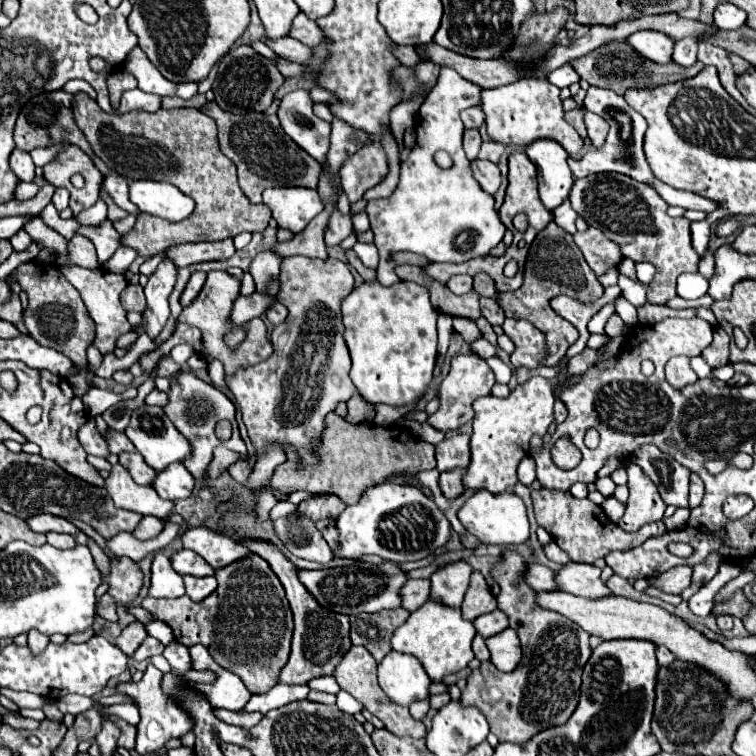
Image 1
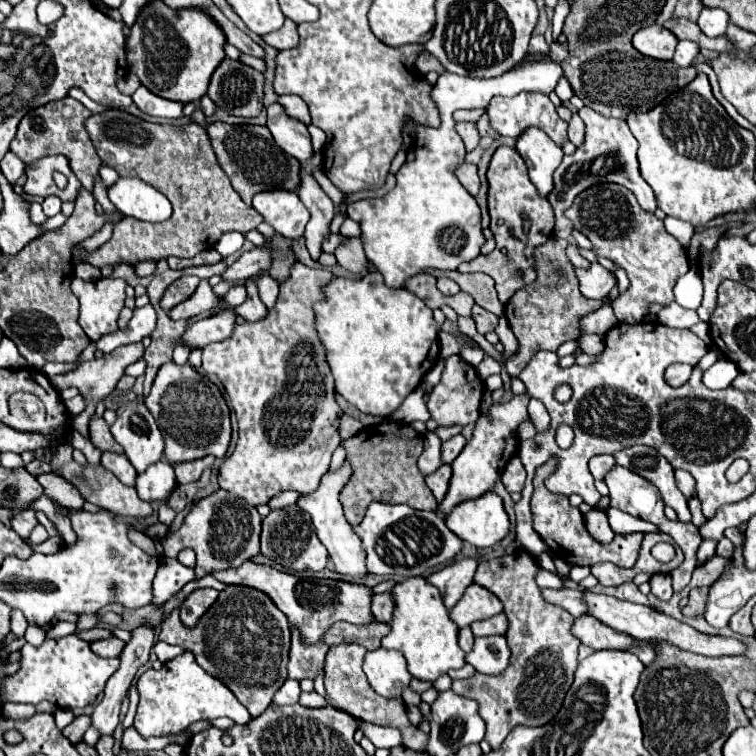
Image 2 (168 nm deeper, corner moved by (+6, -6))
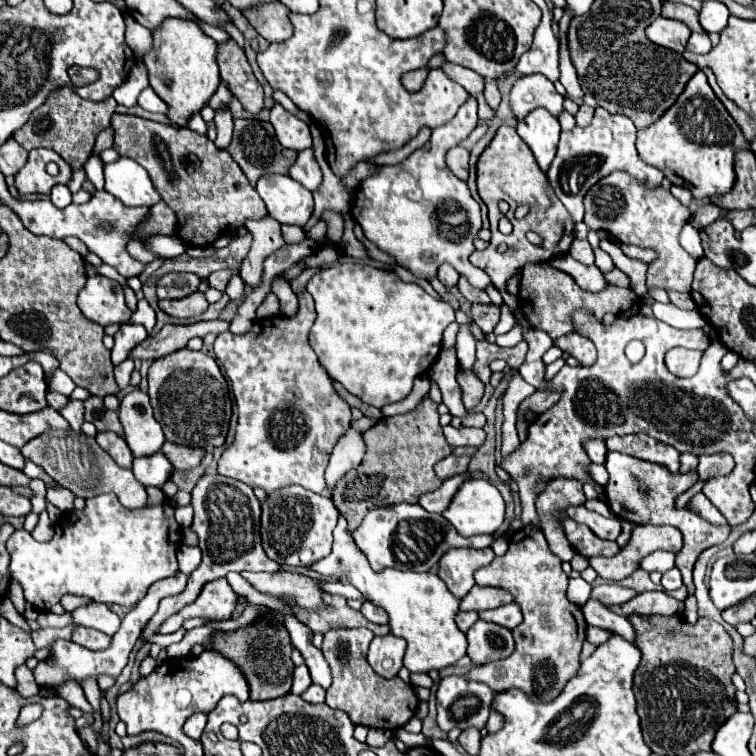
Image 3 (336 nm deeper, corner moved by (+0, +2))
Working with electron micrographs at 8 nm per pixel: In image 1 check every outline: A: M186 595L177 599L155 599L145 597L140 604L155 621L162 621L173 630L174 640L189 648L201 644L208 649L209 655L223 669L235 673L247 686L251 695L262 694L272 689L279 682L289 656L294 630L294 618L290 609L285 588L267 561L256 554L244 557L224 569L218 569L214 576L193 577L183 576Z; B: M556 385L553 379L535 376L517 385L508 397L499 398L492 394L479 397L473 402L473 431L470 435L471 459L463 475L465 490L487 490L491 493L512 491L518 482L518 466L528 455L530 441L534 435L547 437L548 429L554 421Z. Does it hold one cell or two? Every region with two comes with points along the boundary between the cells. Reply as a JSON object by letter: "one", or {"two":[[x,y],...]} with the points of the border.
{"A":{"two":[[214,575],[217,585],[206,597],[196,601],[186,593]]},"B":"one"}

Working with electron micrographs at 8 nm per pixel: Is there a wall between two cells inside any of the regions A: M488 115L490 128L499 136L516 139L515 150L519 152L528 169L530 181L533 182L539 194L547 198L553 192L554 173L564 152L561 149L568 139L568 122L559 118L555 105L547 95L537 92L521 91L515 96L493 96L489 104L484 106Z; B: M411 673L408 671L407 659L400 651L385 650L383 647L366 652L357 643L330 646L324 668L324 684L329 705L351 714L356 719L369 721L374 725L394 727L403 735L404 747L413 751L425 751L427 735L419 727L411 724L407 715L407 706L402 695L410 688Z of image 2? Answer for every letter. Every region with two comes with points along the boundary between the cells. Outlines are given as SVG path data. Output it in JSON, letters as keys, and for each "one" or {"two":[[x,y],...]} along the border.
{"A":{"two":[[516,139],[529,127],[537,126],[560,147]]},"B":{"two":[[366,652],[361,667],[368,684],[379,694],[387,698],[401,698]]}}

